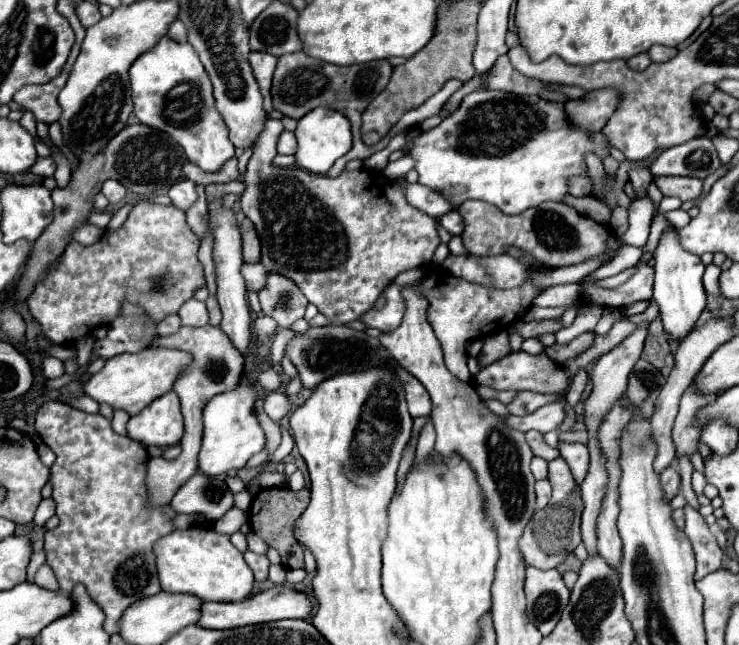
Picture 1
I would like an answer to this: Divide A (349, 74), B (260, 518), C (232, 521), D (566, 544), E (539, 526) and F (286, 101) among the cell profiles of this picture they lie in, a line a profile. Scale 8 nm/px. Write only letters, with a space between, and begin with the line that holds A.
A F
B
C
D E

